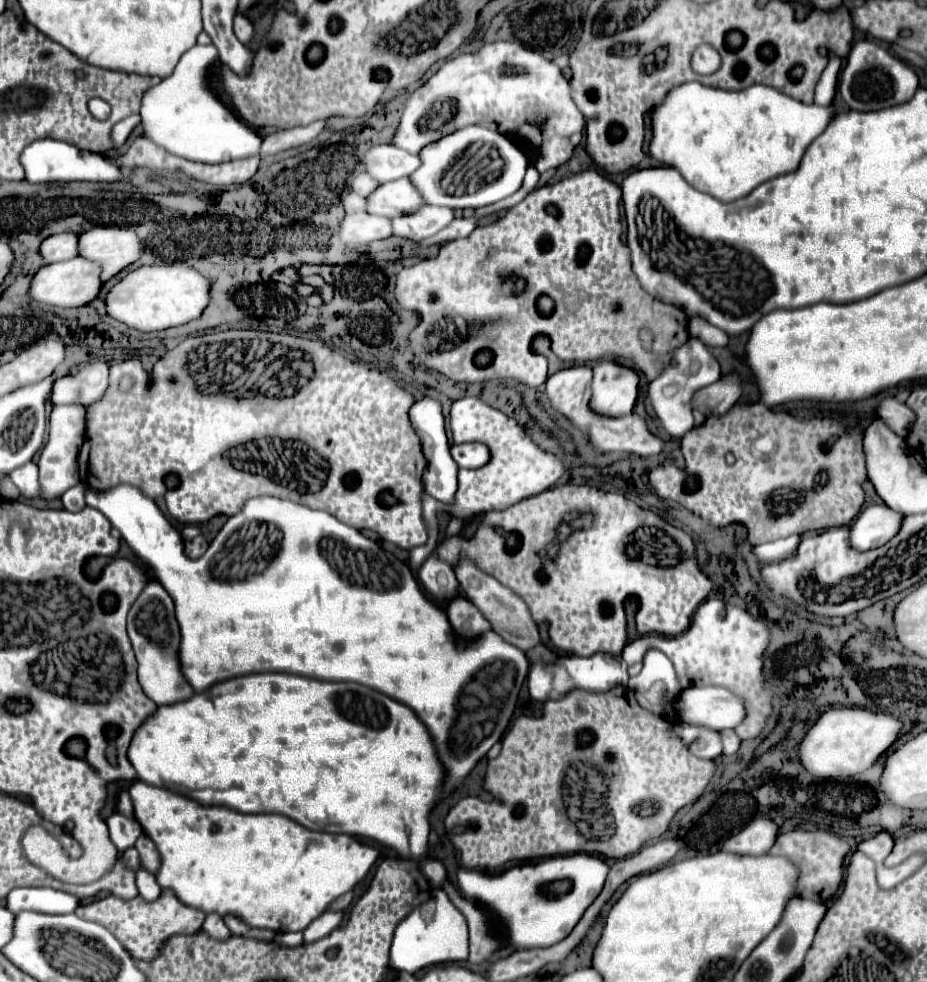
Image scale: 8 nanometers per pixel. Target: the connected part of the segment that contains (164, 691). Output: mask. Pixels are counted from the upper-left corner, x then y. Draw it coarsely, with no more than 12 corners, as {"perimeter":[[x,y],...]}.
{"perimeter":[[148,580],[128,614],[138,680],[156,704],[194,694],[174,602]]}

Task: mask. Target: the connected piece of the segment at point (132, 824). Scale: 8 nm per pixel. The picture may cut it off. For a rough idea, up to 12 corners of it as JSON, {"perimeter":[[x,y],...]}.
{"perimeter":[[114,812],[106,818],[110,840],[120,852],[134,846],[142,828]]}

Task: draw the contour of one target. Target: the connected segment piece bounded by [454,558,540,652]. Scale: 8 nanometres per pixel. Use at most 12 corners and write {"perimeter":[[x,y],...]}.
{"perimeter":[[462,558],[464,596],[504,640],[540,642],[522,598]]}

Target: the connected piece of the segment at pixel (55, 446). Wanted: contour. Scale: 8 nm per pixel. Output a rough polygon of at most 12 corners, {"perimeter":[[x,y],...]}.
{"perimeter":[[54,406],[40,454],[40,498],[78,484],[84,408]]}

